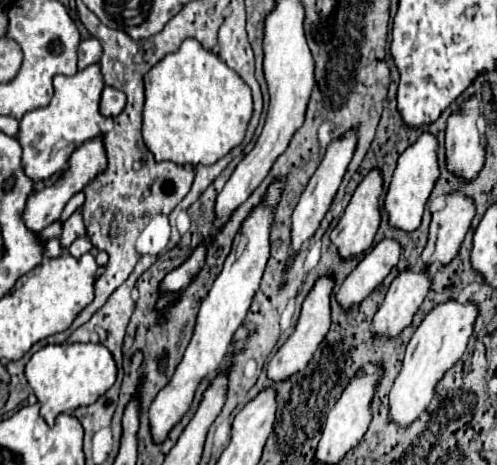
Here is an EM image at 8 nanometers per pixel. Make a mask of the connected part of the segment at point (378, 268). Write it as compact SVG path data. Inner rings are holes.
M383 239L379 241L351 271L351 275L343 281L337 301L343 309L349 309L353 305L359 305L363 297L371 295L377 285L387 277L387 273L397 265L399 261L399 243L395 239Z

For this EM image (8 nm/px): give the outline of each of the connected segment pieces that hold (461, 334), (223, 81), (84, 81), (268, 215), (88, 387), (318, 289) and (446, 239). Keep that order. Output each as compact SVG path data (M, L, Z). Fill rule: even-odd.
M457 299L437 303L425 315L425 319L421 321L421 325L417 327L417 331L413 333L413 337L407 345L403 369L389 393L393 421L397 421L403 427L411 425L427 409L427 405L433 399L433 391L435 391L439 377L443 377L443 373L447 369L451 369L451 365L455 365L461 359L461 355L465 353L477 315L479 315L477 303L473 303L473 301L459 303Z
M195 39L183 41L177 53L167 55L145 75L145 109L143 109L143 141L155 161L171 161L177 165L213 165L233 147L241 145L253 113L251 89L229 69L217 55L205 51Z
M99 63L89 65L71 77L55 75L53 87L53 101L47 107L25 113L17 135L17 141L23 147L23 169L35 183L51 177L57 171L63 171L67 167L69 155L85 141L101 135L105 123L105 117L99 113L99 99L105 87Z
M273 179L273 183L267 187L263 201L249 213L249 217L243 221L239 233L235 235L233 247L225 259L223 271L219 273L219 277L215 279L213 287L209 289L207 297L201 303L195 333L183 355L183 361L177 365L175 375L159 391L159 395L155 397L155 401L149 409L151 435L155 441L163 441L167 437L171 427L175 423L179 423L179 419L187 413L199 381L203 377L207 377L209 373L217 371L219 365L225 361L233 333L241 325L243 317L247 315L251 299L253 299L255 291L259 289L259 281L261 281L263 269L269 259L269 231L271 231L271 223L273 223L273 211L281 199L283 187L285 187L285 183L281 179Z
M63 343L47 345L31 355L25 365L27 381L41 403L43 419L53 425L59 413L71 413L77 407L95 403L107 389L113 387L117 365L111 351L103 343Z
M321 275L315 281L315 285L311 287L311 291L307 293L307 297L303 301L301 315L299 315L299 321L297 321L297 327L295 327L293 335L287 339L287 343L269 361L269 367L267 367L269 379L273 379L273 381L287 379L289 375L297 373L299 369L305 369L307 361L311 361L315 349L319 347L319 343L323 341L323 337L327 335L327 329L331 325L331 293L333 293L333 285L335 285L335 279L331 275Z
M451 193L445 197L445 207L433 213L429 227L429 241L421 253L425 267L449 263L459 251L463 237L475 217L475 203L467 195Z

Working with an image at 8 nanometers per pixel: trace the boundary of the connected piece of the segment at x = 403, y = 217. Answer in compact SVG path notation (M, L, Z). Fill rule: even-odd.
M425 131L413 145L409 145L401 153L401 157L397 161L397 169L393 173L393 181L391 181L387 197L385 197L385 209L389 213L389 223L393 227L405 229L405 231L415 231L421 225L425 203L429 199L429 193L431 193L435 181L439 179L437 149L439 149L437 137L431 135L429 131Z

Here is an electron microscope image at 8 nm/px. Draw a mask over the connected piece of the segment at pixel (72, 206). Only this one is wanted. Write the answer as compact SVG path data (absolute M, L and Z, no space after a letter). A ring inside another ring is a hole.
M81 191L74 195L61 213L61 221L66 221L85 201L85 194Z

